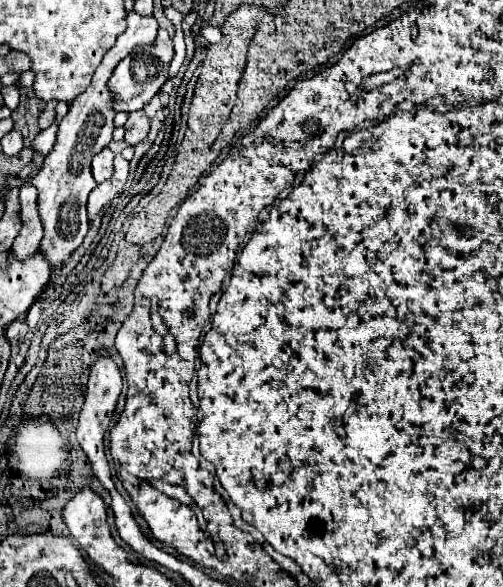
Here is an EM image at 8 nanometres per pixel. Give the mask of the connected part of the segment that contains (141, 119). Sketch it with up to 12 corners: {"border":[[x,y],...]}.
{"border":[[143,110],[129,114],[125,142],[137,146],[149,134]]}

